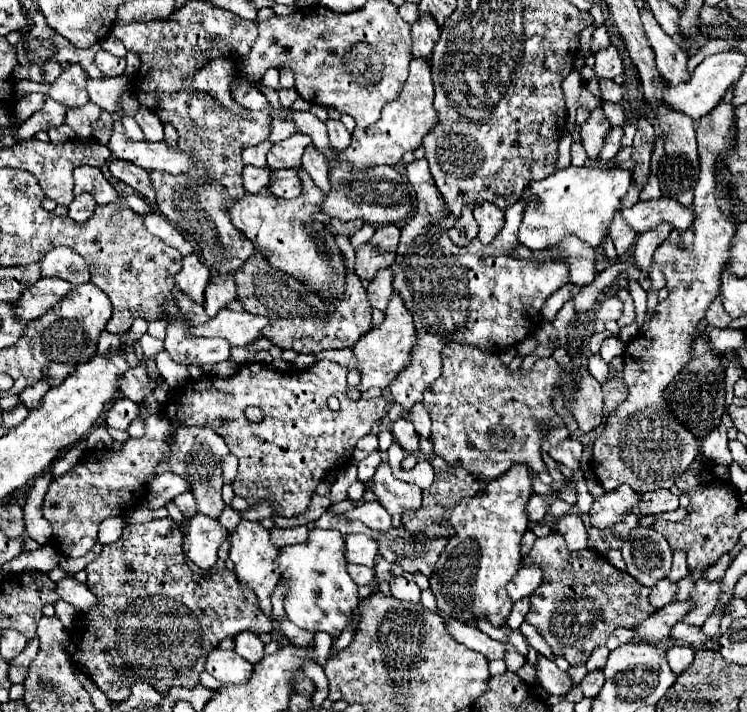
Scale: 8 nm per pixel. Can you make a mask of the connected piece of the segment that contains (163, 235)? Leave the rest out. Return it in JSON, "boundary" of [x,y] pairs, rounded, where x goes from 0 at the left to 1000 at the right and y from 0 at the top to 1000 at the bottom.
{"boundary":[[[202,298],[194,303],[194,317],[202,329],[207,329],[210,334],[216,334],[221,343],[232,346],[234,351],[240,351],[245,360],[258,357],[258,346],[226,315],[226,309],[216,301],[216,298]]]}

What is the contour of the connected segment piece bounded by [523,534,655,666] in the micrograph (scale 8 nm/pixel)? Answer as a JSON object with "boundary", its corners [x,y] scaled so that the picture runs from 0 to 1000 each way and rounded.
{"boundary":[[[748,750],[719,756],[708,784],[700,784],[700,792],[711,789],[727,795],[730,815],[727,823],[711,834],[711,854],[703,871],[735,902],[740,919],[759,924],[764,935],[786,930],[791,916],[810,904],[823,882],[850,882],[877,860],[874,851],[869,851],[869,826],[858,823],[839,803],[818,795],[815,787],[797,772],[786,770],[762,778]]]}

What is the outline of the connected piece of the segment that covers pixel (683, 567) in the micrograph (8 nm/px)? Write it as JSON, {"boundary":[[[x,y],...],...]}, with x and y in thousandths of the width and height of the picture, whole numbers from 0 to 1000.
{"boundary":[[[901,775],[901,798],[898,798],[898,803],[893,806],[893,815],[909,817],[909,815],[917,812],[920,806],[922,806],[922,798],[920,798],[917,781],[912,781],[909,775]]]}

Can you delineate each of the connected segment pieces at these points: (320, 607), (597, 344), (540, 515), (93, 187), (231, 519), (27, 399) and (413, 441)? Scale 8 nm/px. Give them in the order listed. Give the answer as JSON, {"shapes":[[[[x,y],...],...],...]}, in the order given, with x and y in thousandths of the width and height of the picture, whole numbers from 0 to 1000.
{"shapes":[[[[414,744],[414,756],[406,764],[373,770],[368,792],[376,801],[376,812],[387,820],[379,848],[384,868],[392,876],[414,888],[438,888],[446,896],[473,876],[473,857],[481,848],[481,826],[465,806],[462,761],[451,744]]],[[[813,463],[807,466],[807,469],[791,469],[791,475],[788,475],[788,489],[794,497],[802,497],[802,489],[805,489],[805,480],[814,473],[825,473],[829,475],[829,468],[821,469]]],[[[714,694],[714,697],[708,699],[703,716],[705,716],[708,733],[711,733],[711,736],[722,736],[722,733],[727,733],[727,728],[730,728],[730,722],[732,722],[732,705],[730,705],[724,697]]],[[[106,233],[98,242],[100,247],[100,272],[122,272],[130,287],[146,287],[151,281],[157,281],[157,270],[154,264],[141,253],[141,247],[135,244],[133,236],[127,233]]],[[[301,713],[299,722],[296,722],[296,728],[293,728],[296,739],[301,739],[307,750],[312,750],[312,744],[315,744],[317,736],[320,736],[320,730],[323,730],[323,728],[320,728],[317,716],[312,716],[312,713]]],[[[60,531],[55,534],[55,537],[50,537],[47,542],[39,542],[39,545],[33,545],[31,551],[28,551],[28,556],[25,556],[25,562],[28,562],[28,567],[31,570],[36,570],[39,576],[44,576],[44,573],[50,573],[52,567],[55,567],[55,559],[60,556],[60,551],[66,548],[66,539],[60,537]]],[[[537,587],[537,590],[523,593],[523,598],[526,598],[529,618],[539,626],[539,632],[542,632],[545,638],[558,640],[558,638],[561,638],[561,612],[558,612],[558,607],[556,607],[553,596],[550,596],[548,590]]]]}

